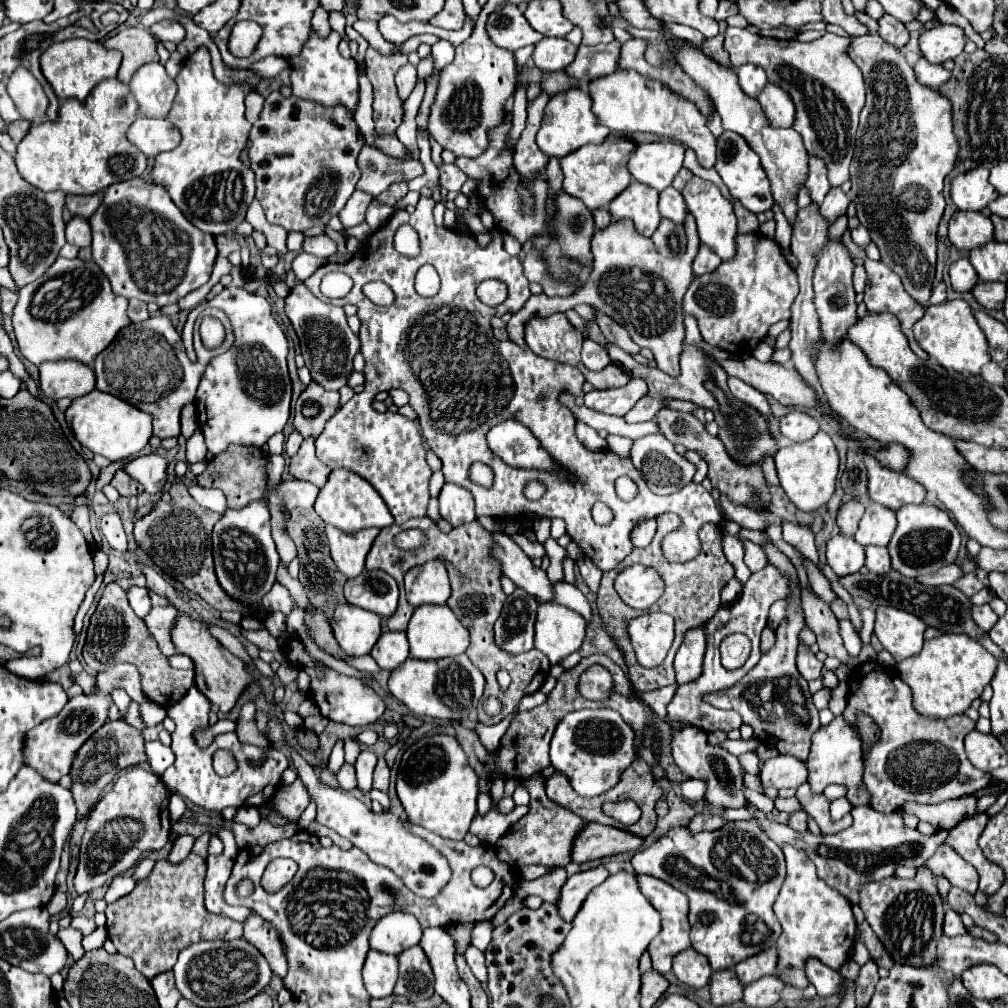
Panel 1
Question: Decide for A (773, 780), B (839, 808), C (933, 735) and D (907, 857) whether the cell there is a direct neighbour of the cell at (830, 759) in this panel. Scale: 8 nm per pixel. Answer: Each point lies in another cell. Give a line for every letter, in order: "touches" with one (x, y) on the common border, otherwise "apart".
A: touches (807, 770)
B: touches (849, 801)
C: touches (862, 778)
D: touches (861, 805)

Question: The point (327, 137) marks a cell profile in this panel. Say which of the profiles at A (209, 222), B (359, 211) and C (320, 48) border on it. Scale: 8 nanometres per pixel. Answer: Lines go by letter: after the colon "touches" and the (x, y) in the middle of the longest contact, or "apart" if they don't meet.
A: touches (254, 181)
B: touches (346, 201)
C: touches (322, 104)

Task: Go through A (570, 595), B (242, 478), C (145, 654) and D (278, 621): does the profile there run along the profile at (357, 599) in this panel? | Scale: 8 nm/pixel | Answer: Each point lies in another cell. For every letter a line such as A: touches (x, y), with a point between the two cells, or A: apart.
A: apart
B: apart
C: apart
D: apart

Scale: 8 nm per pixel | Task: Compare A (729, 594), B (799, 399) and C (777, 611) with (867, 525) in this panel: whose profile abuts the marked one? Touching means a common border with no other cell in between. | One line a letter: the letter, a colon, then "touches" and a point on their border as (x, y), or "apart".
A: apart
B: apart
C: apart

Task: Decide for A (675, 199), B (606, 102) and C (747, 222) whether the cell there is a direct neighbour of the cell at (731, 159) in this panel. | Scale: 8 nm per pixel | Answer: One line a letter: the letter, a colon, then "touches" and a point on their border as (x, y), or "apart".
A: apart
B: touches (715, 153)
C: touches (744, 206)

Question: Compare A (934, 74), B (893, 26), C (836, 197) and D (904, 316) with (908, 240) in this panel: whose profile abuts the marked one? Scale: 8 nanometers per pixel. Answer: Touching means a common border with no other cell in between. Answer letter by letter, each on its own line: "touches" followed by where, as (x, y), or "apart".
A: touches (921, 83)
B: touches (887, 42)
C: touches (846, 192)
D: touches (902, 283)

